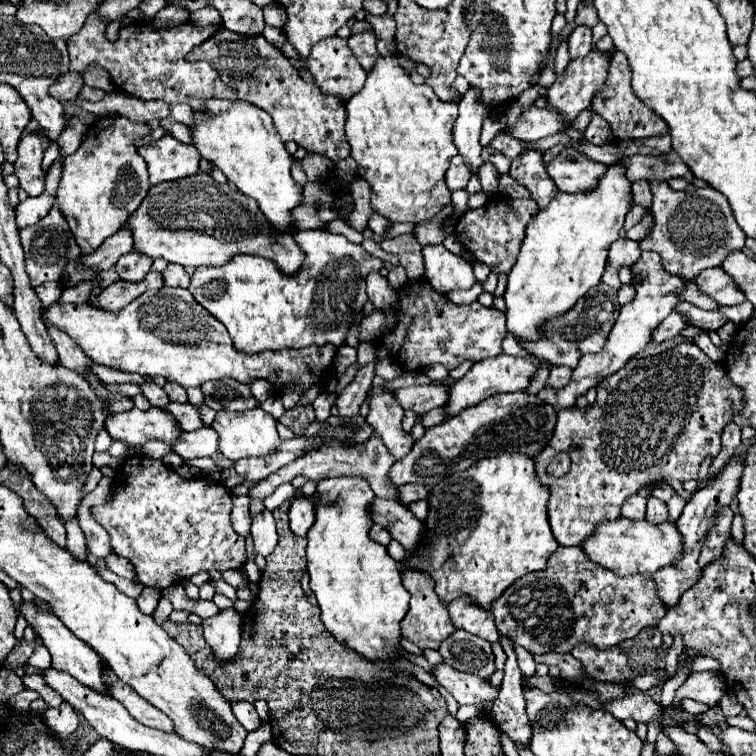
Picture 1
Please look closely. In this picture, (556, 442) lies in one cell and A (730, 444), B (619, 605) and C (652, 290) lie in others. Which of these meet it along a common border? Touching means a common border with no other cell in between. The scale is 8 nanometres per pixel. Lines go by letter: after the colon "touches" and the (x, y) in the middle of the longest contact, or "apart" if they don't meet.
A: touches (720, 439)
B: touches (569, 545)
C: touches (614, 372)

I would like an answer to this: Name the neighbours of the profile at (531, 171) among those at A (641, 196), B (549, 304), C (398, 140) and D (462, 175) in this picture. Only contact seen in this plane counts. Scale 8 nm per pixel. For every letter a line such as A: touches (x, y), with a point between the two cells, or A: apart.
A: apart
B: touches (549, 201)
C: apart
D: apart

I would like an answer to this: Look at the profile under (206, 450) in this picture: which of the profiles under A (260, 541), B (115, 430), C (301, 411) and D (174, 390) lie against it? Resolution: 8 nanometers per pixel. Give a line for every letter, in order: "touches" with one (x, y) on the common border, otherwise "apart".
A: apart
B: touches (176, 438)
C: apart
D: apart

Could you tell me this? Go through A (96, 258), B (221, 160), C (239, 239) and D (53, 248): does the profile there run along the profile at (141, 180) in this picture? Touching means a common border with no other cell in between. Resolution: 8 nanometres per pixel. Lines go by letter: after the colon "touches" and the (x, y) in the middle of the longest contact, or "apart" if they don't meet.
A: touches (102, 242)
B: apart
C: touches (137, 207)
D: touches (69, 227)

